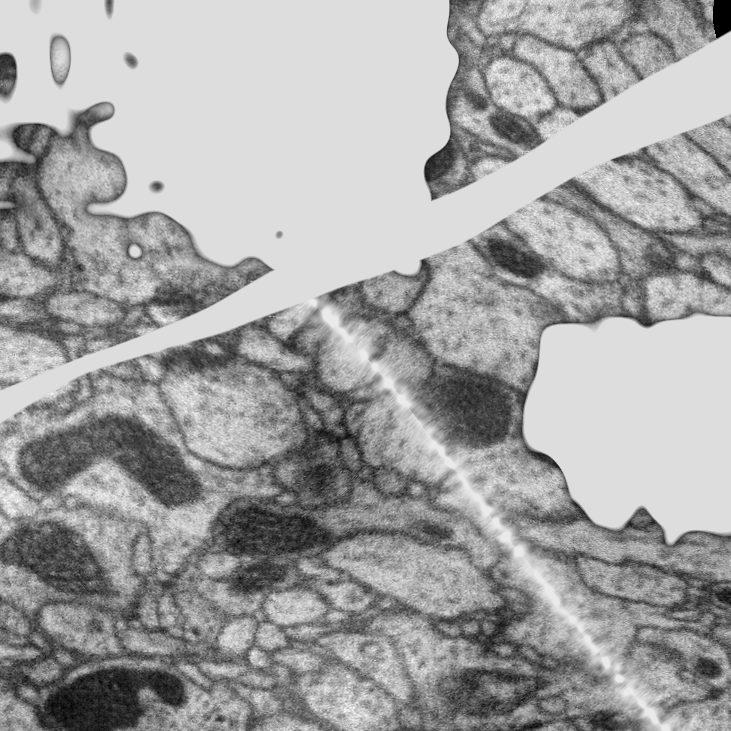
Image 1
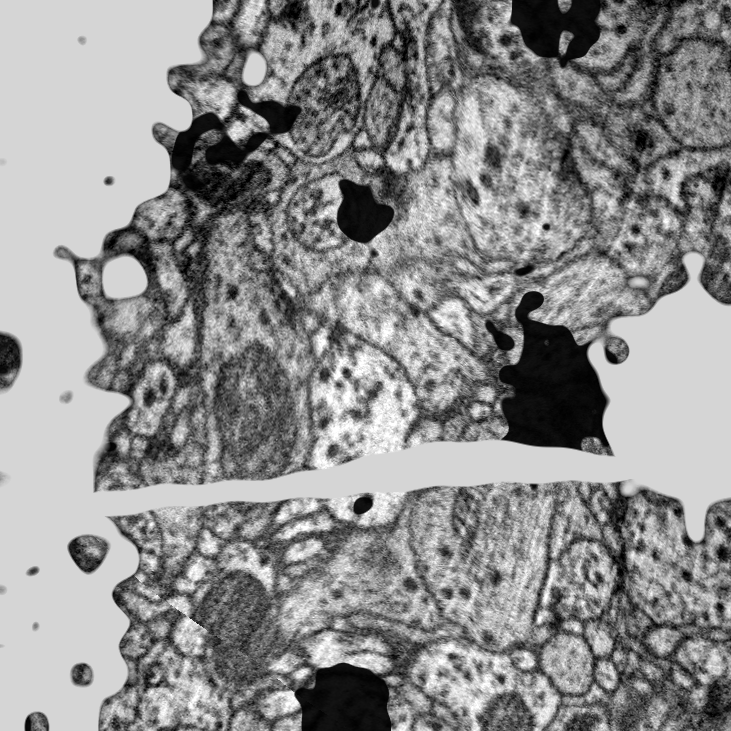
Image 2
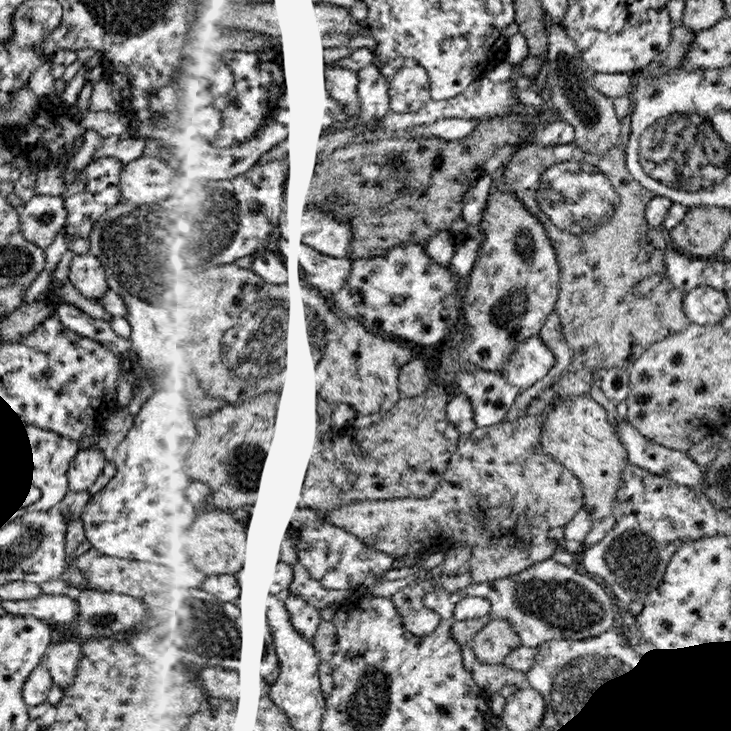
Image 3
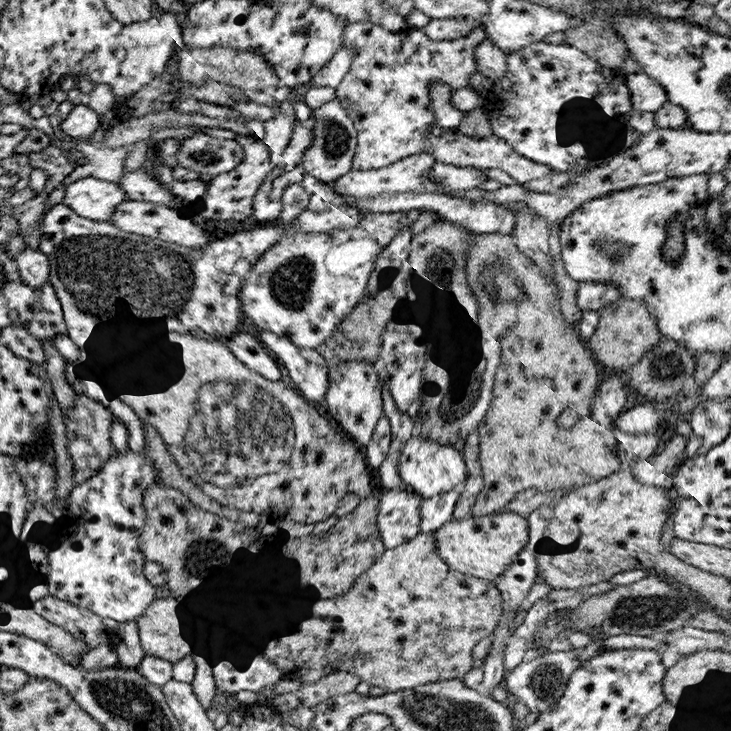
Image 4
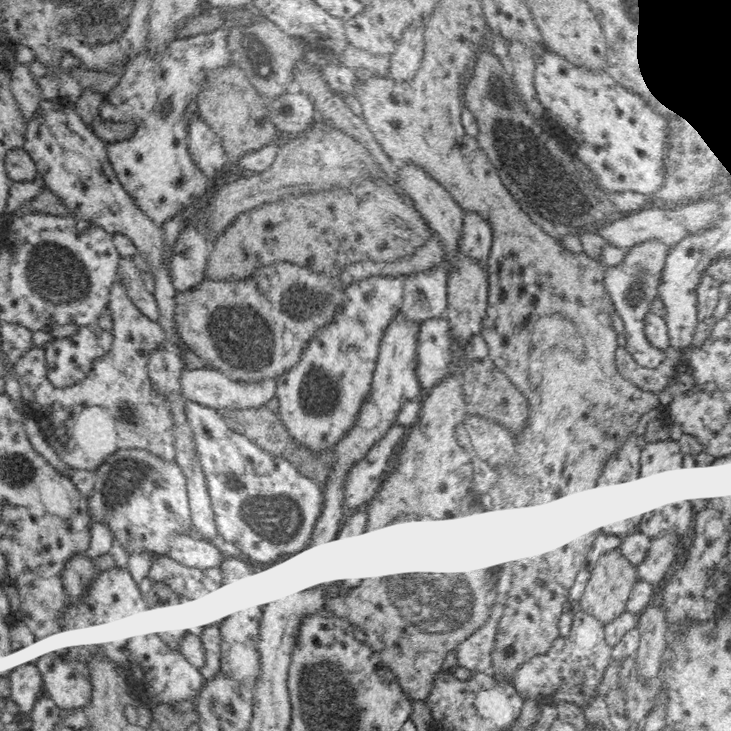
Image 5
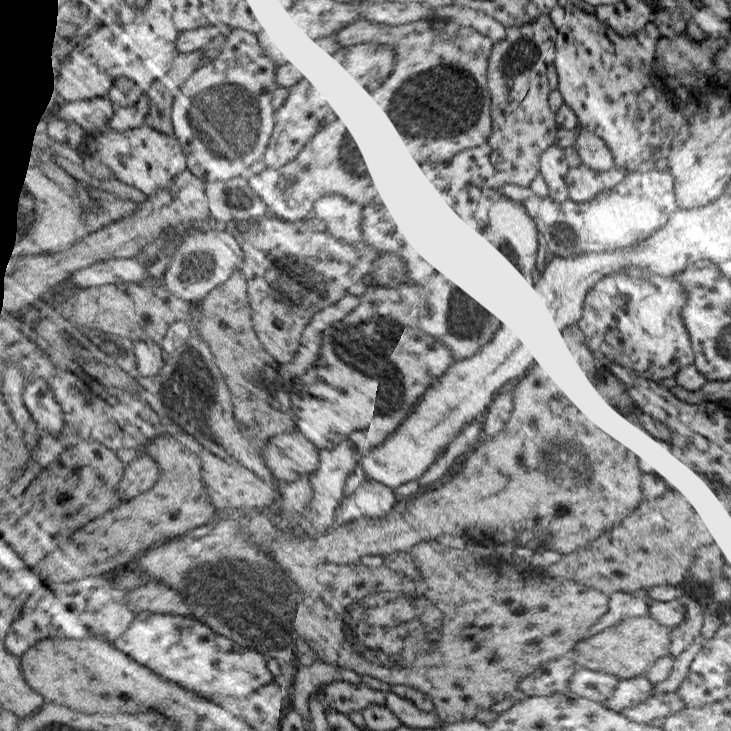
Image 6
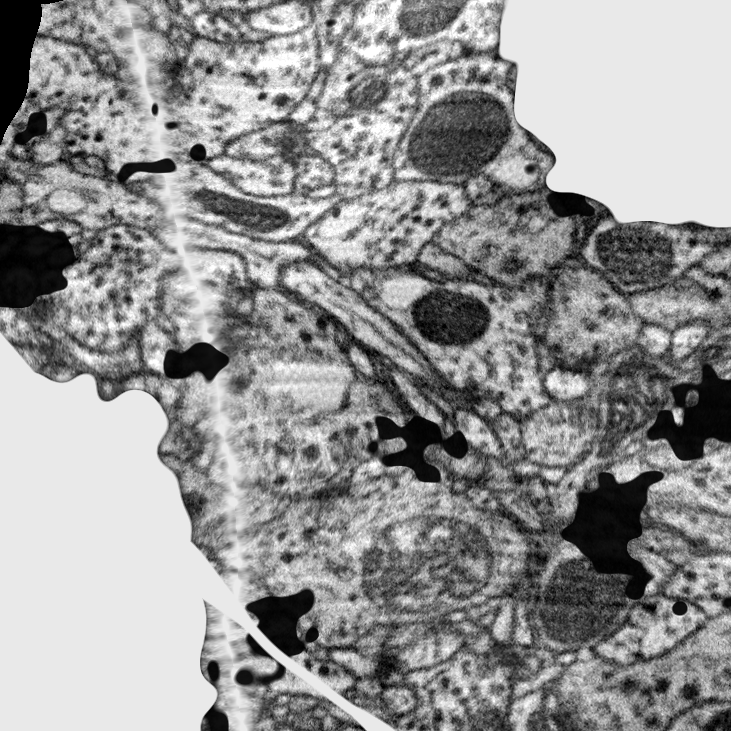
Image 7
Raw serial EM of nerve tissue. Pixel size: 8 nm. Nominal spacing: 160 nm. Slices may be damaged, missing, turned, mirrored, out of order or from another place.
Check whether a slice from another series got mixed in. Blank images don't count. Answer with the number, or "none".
1

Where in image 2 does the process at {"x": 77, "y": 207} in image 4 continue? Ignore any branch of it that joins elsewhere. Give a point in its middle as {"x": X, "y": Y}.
{"x": 190, "y": 634}

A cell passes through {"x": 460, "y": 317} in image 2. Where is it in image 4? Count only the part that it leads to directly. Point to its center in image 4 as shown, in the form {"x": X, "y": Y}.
{"x": 423, "y": 465}

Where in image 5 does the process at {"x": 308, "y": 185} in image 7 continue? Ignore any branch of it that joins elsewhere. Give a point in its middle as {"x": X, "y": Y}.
{"x": 203, "y": 587}

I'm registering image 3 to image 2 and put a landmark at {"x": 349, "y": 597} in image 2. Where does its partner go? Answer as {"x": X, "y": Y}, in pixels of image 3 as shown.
{"x": 222, "y": 324}

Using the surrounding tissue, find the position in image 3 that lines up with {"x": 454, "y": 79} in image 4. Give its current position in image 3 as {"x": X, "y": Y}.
{"x": 520, "y": 0}

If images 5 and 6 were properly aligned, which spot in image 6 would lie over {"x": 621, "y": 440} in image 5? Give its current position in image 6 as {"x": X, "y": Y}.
{"x": 492, "y": 688}

